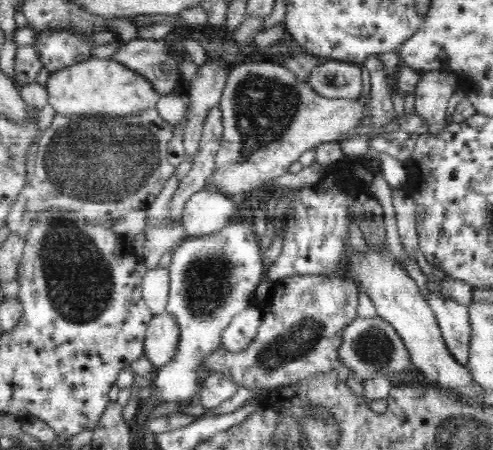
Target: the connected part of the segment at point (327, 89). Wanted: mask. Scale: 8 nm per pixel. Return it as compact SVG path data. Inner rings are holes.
M326 61L314 70L308 84L326 98L358 98L362 94L362 71L354 63Z

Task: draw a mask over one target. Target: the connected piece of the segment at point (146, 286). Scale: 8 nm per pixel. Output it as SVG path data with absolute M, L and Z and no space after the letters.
M157 266L147 269L143 276L141 291L145 303L157 315L165 311L169 296L169 272L168 267Z

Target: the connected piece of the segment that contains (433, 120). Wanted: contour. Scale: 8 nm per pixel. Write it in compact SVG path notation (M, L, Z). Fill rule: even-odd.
M438 70L420 74L415 88L415 112L429 122L426 134L439 133L447 126L446 108L457 87L454 73Z

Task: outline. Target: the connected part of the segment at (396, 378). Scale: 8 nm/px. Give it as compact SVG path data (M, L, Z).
M357 316L344 326L343 341L338 349L338 360L349 368L352 375L361 378L362 382L384 373L392 384L404 384L406 372L411 369L411 358L406 345L395 328L380 316L373 318Z

